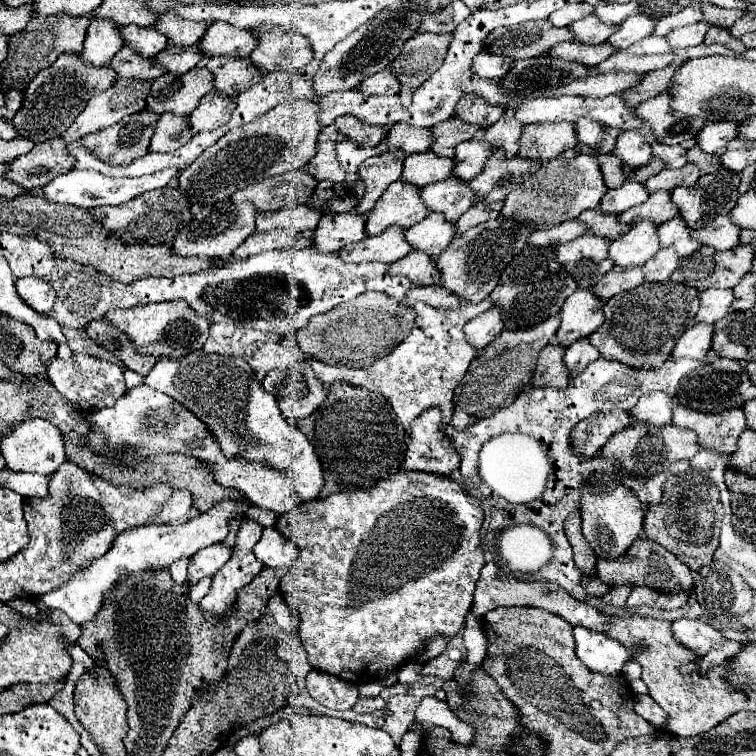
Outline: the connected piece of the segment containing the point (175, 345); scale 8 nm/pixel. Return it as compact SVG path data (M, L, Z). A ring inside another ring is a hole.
M170 300L170 302L156 302L156 304L142 304L130 310L110 310L106 318L118 326L126 336L136 344L138 352L142 354L158 354L166 358L182 358L192 350L202 348L208 338L210 322L204 316L192 312L192 308L184 300Z

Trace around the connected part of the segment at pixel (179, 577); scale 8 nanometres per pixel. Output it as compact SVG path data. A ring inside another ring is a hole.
M180 558L180 560L174 560L172 562L172 566L170 566L170 574L172 574L172 578L174 578L174 582L186 582L186 568L188 568L188 564L190 564L190 558Z

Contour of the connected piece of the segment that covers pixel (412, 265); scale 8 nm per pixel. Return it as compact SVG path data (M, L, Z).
M412 250L408 256L396 260L390 266L390 274L408 276L412 280L412 284L416 284L416 286L440 282L440 270L436 268L434 260L426 252L420 252L420 250Z

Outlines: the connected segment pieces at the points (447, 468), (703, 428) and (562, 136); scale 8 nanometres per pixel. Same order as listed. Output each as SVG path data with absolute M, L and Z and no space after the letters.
M428 408L422 412L410 430L410 442L406 448L406 470L422 470L434 474L452 474L460 466L460 454L440 430L440 408Z
M676 404L672 424L682 428L692 428L698 434L698 442L702 448L716 450L720 454L732 454L736 450L738 436L746 430L742 406L708 414Z
M528 124L520 138L520 158L536 158L542 164L578 144L574 124Z

